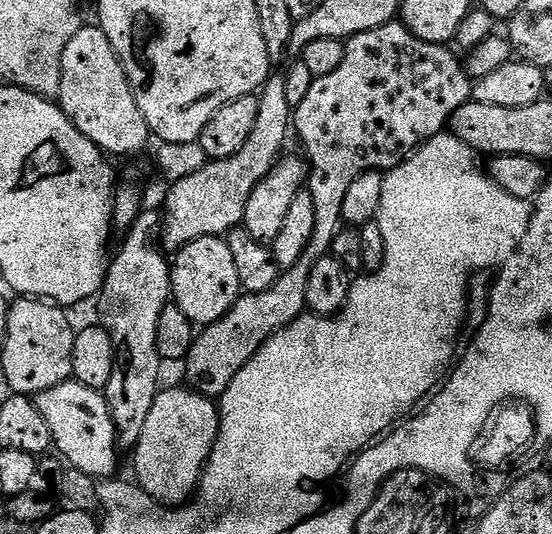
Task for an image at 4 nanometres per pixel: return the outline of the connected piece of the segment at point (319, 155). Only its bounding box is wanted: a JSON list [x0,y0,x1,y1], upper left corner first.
[186,20,474,399]

